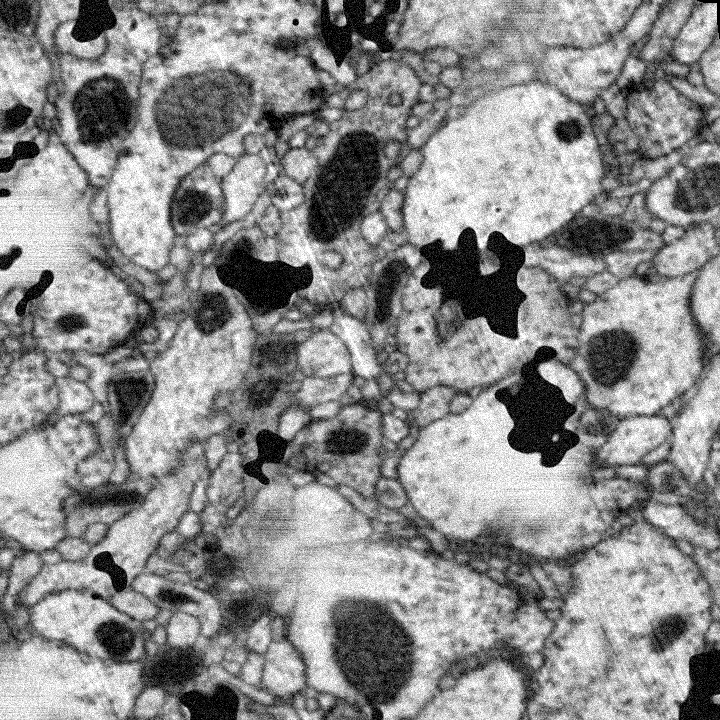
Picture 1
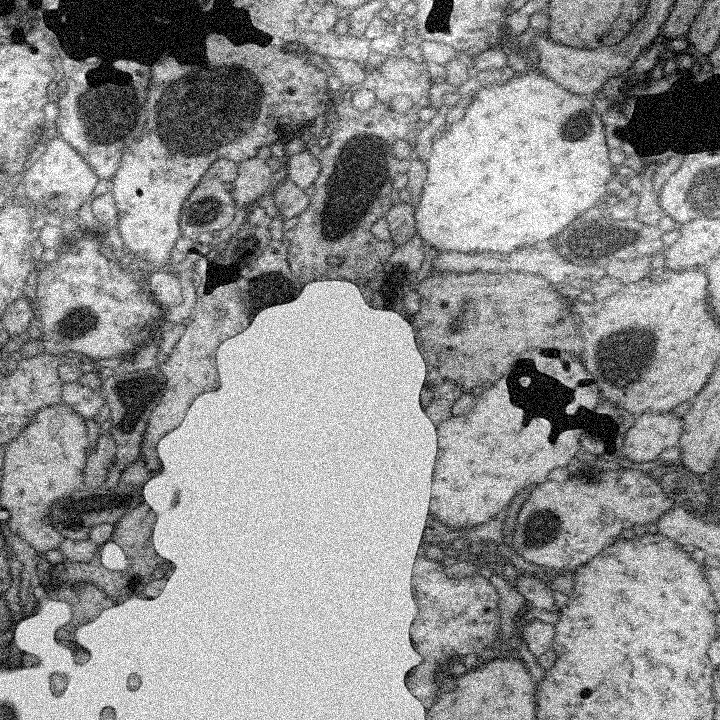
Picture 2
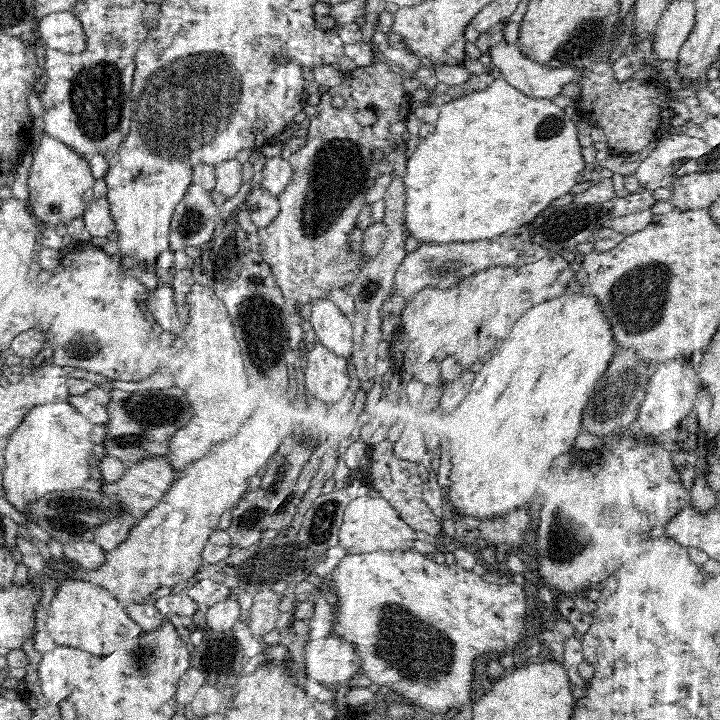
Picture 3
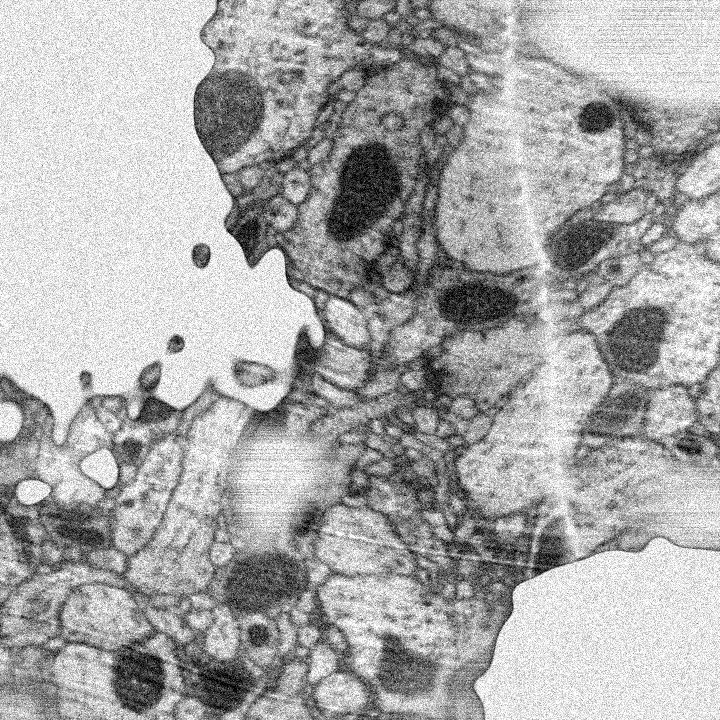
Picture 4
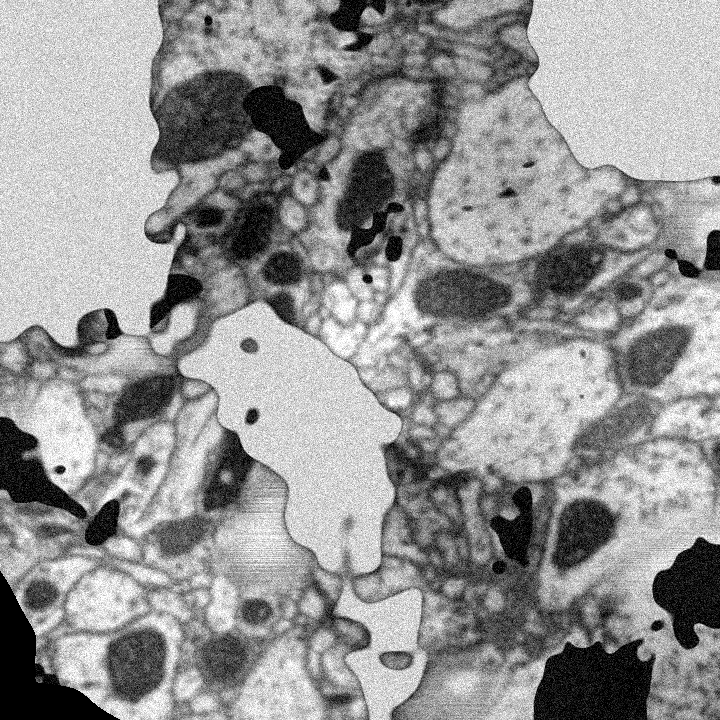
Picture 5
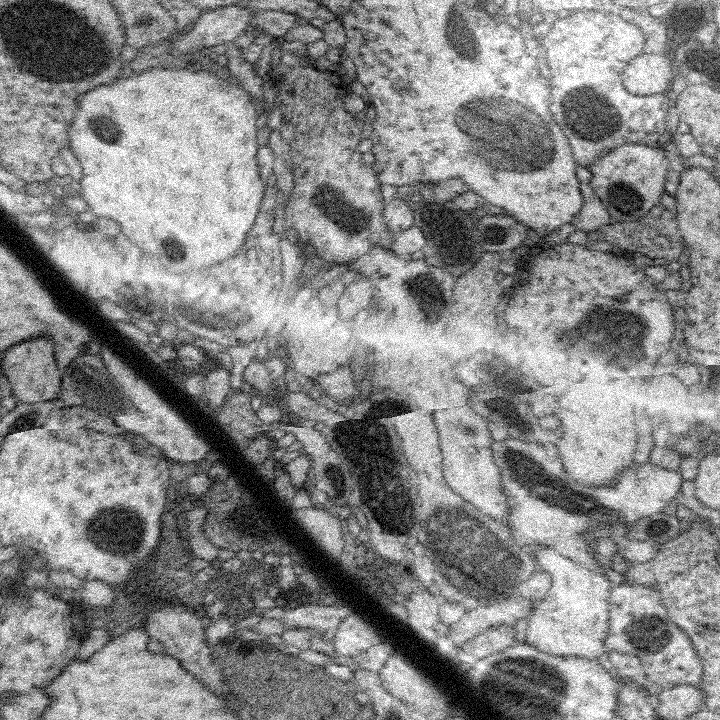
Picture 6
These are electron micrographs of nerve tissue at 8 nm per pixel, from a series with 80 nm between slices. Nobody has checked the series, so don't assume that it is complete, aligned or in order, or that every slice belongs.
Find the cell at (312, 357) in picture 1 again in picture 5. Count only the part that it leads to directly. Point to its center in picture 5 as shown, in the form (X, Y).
(335, 345)

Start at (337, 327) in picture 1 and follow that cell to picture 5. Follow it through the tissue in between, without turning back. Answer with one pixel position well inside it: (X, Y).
(338, 300)

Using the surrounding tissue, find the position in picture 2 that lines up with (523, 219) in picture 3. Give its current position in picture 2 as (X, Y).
(550, 234)

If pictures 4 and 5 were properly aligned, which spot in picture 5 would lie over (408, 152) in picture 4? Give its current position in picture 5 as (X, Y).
(396, 155)

